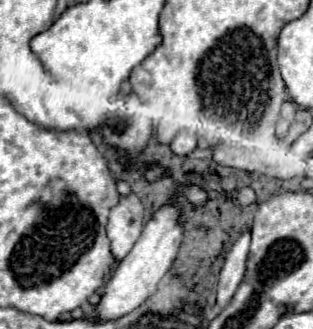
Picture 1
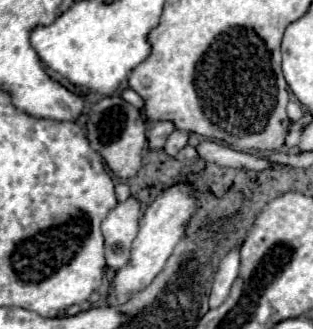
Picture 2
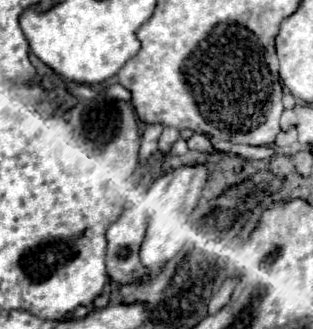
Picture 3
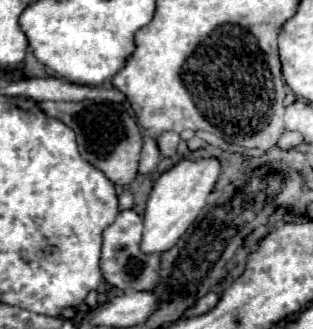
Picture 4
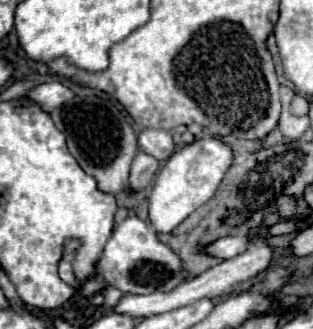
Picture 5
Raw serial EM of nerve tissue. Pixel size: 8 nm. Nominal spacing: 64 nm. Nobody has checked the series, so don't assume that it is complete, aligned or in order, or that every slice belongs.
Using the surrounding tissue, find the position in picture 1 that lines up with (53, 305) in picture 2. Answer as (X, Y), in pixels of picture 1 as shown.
(57, 306)

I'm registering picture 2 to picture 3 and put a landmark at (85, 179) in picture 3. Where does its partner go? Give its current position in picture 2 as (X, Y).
(80, 177)

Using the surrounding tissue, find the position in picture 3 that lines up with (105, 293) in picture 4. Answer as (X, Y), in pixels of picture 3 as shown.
(109, 297)

